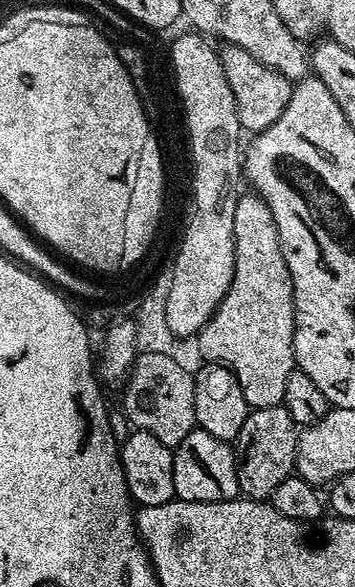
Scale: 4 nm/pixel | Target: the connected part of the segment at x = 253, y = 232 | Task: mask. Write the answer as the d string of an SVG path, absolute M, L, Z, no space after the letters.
M251 192L240 193L237 208L233 212L233 236L235 237L235 271L233 284L225 292L225 300L213 312L197 335L199 354L204 363L217 362L228 366L245 392L248 407L260 410L282 403L285 383L297 368L295 365L295 305L293 304L293 280L281 252L277 228L271 219L271 209L263 199Z

